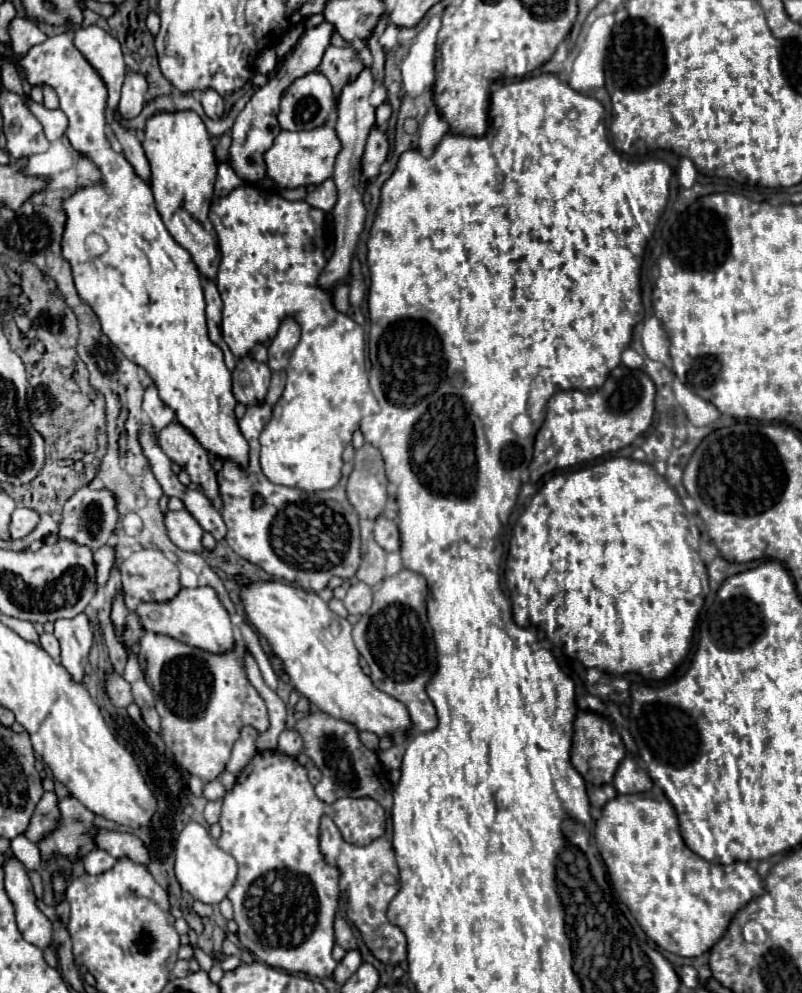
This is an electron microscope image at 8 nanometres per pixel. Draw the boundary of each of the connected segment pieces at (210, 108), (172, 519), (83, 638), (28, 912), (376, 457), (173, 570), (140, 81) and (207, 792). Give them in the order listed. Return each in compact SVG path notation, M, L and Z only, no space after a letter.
M211 88L203 90L201 104L203 104L203 110L205 110L205 114L207 114L209 118L217 120L217 118L223 116L223 98L221 98L215 90L211 90Z
M185 510L181 512L167 512L165 514L165 528L167 528L167 534L171 538L171 542L175 546L179 546L181 550L187 550L187 552L201 552L203 546L201 546L201 526L199 522Z
M79 614L77 618L55 622L55 636L61 644L61 664L71 674L73 682L81 684L93 642L93 632L89 628L87 616Z
M7 854L3 872L5 872L5 890L15 906L17 928L21 936L37 948L51 946L53 940L51 920L43 916L43 912L35 904L35 894L33 894L31 880L27 876L27 868L19 858Z
M363 444L355 452L353 472L347 482L347 500L363 518L377 518L387 502L387 476L379 450Z
M139 550L121 566L123 592L141 602L163 602L173 598L179 586L177 564L161 550Z
M129 72L125 76L123 92L121 92L121 102L119 102L119 114L121 118L129 120L135 118L143 104L145 104L145 94L147 94L147 80L141 72Z
M211 780L203 786L203 796L207 800L217 800L217 798L223 798L227 794L227 790L223 788L223 784L219 780Z

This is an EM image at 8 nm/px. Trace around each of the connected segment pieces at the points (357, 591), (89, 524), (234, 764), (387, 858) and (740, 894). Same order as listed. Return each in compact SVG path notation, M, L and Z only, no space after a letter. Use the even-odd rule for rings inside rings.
M357 582L347 590L347 596L343 598L343 604L349 614L361 616L371 606L371 588L365 582Z
M89 486L81 488L75 492L63 506L63 518L59 526L59 538L61 540L71 540L79 546L87 546L91 550L101 548L109 536L113 534L117 524L117 508L115 508L115 498L111 496L109 490L91 490Z
M245 726L241 730L241 736L235 742L233 752L231 752L231 758L227 762L227 770L229 772L239 774L243 770L243 766L249 762L249 758L253 758L253 754L257 752L255 750L255 738L257 738L257 730L253 730L249 726Z
M329 816L321 818L321 854L329 866L335 866L341 872L341 880L347 882L347 918L361 932L371 954L383 964L399 964L407 960L407 938L403 930L389 922L387 908L393 896L399 890L399 870L395 864L395 854L391 846L391 818L387 818L387 832L373 840L369 846L355 846L343 840L339 828ZM385 876L393 876L395 882L385 882Z
M619 794L617 798L609 800L603 806L603 816L595 826L595 844L607 866L613 888L617 890L621 902L629 908L633 918L639 922L639 926L659 948L679 956L695 958L707 952L725 934L735 912L743 908L751 898L765 892L757 870L747 862L733 862L729 866L723 866L707 862L691 852L679 834L677 814L667 798Z

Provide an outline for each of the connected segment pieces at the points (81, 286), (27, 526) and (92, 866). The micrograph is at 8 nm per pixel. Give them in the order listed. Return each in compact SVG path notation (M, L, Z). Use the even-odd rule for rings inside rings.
M67 20L67 32L47 38L43 44L33 46L29 54L19 60L31 84L37 84L37 86L49 84L57 92L61 100L61 110L69 118L69 128L65 130L69 144L79 154L89 158L101 172L101 180L95 186L81 186L75 190L71 198L63 200L67 222L65 222L65 232L61 240L61 256L71 266L79 298L85 304L89 304L97 314L103 334L131 362L147 370L147 374L153 378L153 382L159 388L161 400L175 410L177 422L183 424L211 454L223 460L229 458L241 466L247 466L249 446L247 446L247 440L241 436L233 414L237 400L231 394L231 372L223 362L223 350L217 344L213 344L207 336L201 274L195 262L191 260L189 252L181 248L167 232L155 208L151 186L141 176L137 176L137 172L121 152L113 150L107 136L107 116L105 116L107 86L103 78L97 74L97 70L75 48L73 36L75 36L73 24L71 20ZM89 234L101 234L105 238L107 252L103 256L91 258L85 252L85 238Z
M15 508L11 522L9 522L9 532L11 538L23 538L27 536L39 522L39 516L31 508Z
M91 850L87 856L85 856L85 870L89 874L101 874L105 870L109 870L111 866L115 864L115 858L111 858L105 850Z

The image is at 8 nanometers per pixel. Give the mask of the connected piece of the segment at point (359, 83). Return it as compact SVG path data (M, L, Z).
M365 66L355 80L351 80L349 84L345 84L345 88L341 90L339 102L337 102L337 136L341 140L341 152L337 156L335 162L335 186L339 192L339 200L337 206L333 208L333 220L335 220L335 252L331 256L331 260L327 262L327 266L323 268L323 272L319 274L319 288L321 290L331 290L337 282L345 280L349 276L349 268L351 268L351 258L359 240L359 234L363 230L363 222L365 222L365 206L363 206L363 196L361 196L361 184L359 184L359 176L361 176L361 156L365 150L365 142L367 136L371 132L371 128L375 126L375 108L369 102L373 90L373 74L371 68Z

